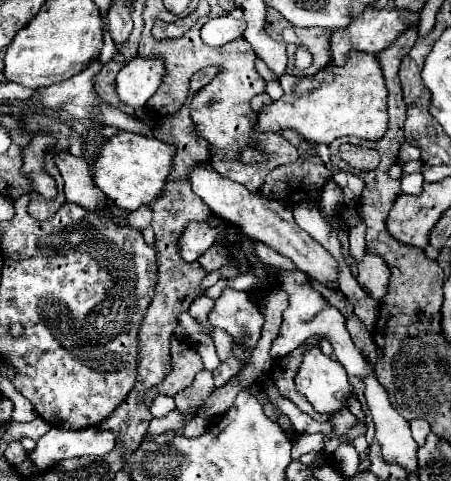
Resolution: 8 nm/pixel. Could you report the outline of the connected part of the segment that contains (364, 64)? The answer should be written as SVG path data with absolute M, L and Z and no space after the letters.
M350 53L346 65L326 67L312 77L284 73L280 77L280 85L284 89L284 97L258 113L256 129L262 133L280 133L290 127L296 129L306 141L328 145L344 135L378 141L388 129L388 89L376 55Z

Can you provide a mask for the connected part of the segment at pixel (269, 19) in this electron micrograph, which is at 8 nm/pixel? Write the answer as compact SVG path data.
M268 7L268 13L266 13L266 33L272 37L272 39L282 39L282 31L286 27L286 19L272 7Z

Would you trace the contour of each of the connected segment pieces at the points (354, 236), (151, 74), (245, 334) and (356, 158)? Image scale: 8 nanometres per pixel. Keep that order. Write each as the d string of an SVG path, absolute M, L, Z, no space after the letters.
M358 223L354 229L350 229L350 255L356 261L362 261L364 253L366 253L364 233L366 233L366 225L364 223Z
M134 57L116 75L116 93L120 103L130 105L132 109L142 109L160 87L162 77L164 65L156 57Z
M226 287L216 299L216 307L210 313L210 323L212 327L220 327L230 333L236 341L256 347L264 317L248 299L248 293Z
M344 143L344 145L340 145L338 153L350 167L360 169L360 171L374 171L380 163L380 155L376 149L366 149L360 145Z

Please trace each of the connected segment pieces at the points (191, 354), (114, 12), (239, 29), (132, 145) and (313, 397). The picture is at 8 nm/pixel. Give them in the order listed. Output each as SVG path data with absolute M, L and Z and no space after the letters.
M172 337L172 363L174 363L172 373L168 373L166 381L162 381L158 387L152 389L152 393L146 401L148 405L154 401L154 397L158 393L176 395L176 393L184 391L186 387L192 385L194 375L202 369L200 355L190 345L186 345L186 341L176 339L176 337Z
M114 1L114 9L110 9L110 17L106 17L106 19L110 21L110 35L112 35L114 43L116 43L116 49L120 51L122 45L128 41L130 31L132 31L130 11L120 1Z
M232 17L210 19L202 27L202 41L206 41L206 45L220 47L242 37L244 29L246 29L246 19L232 19Z
M120 131L116 137L108 139L102 145L102 153L98 153L98 165L94 165L94 185L118 207L136 211L142 205L152 203L168 181L168 175L174 167L176 147L154 137L136 135L128 131Z
M320 347L306 349L294 381L296 391L304 395L316 411L326 415L332 415L340 405L346 405L346 395L352 389L346 369L332 357L326 357Z

